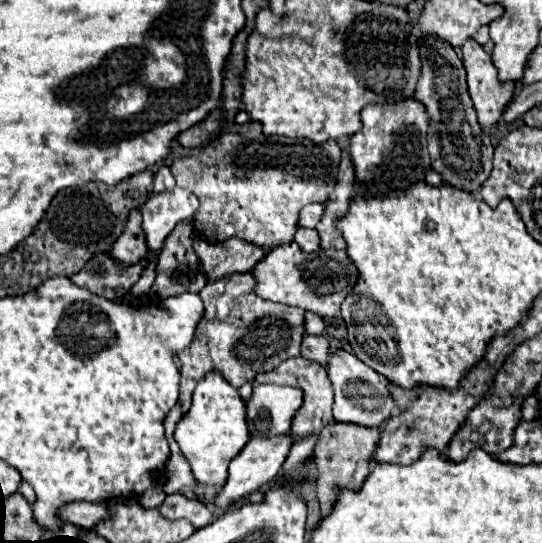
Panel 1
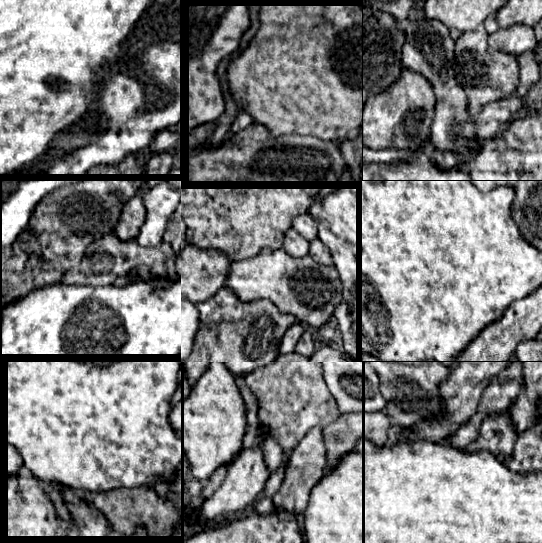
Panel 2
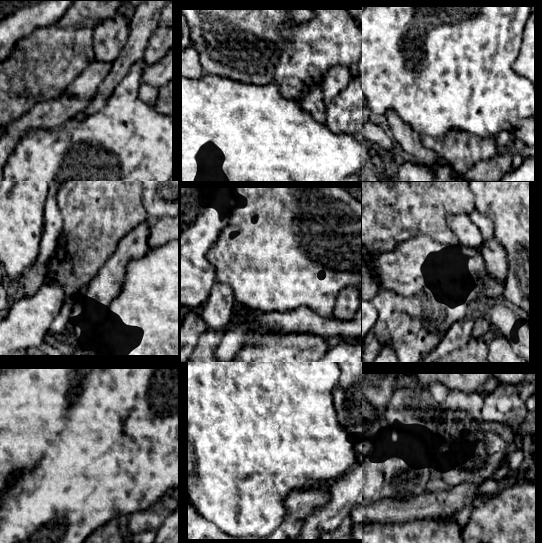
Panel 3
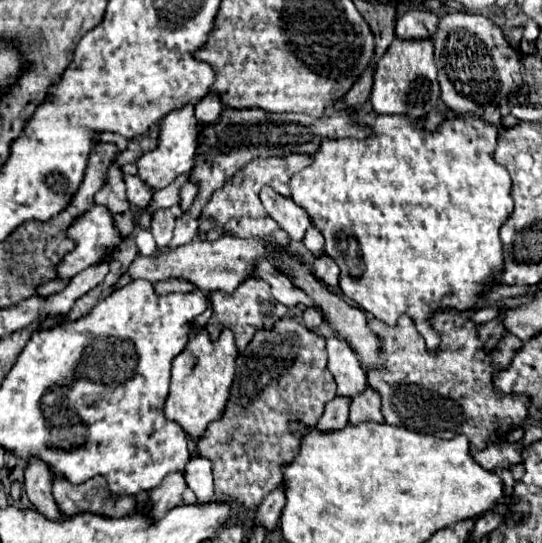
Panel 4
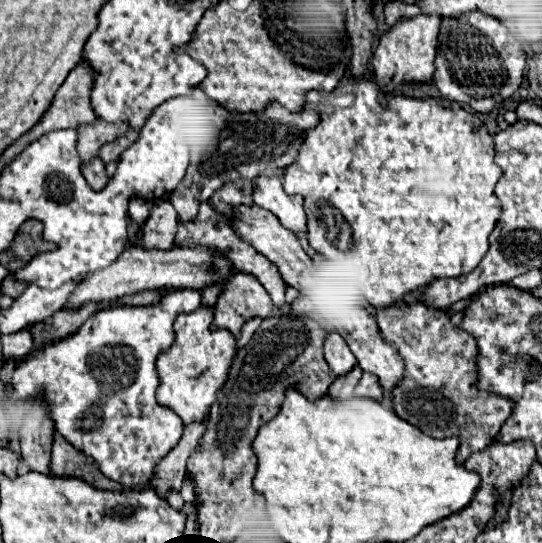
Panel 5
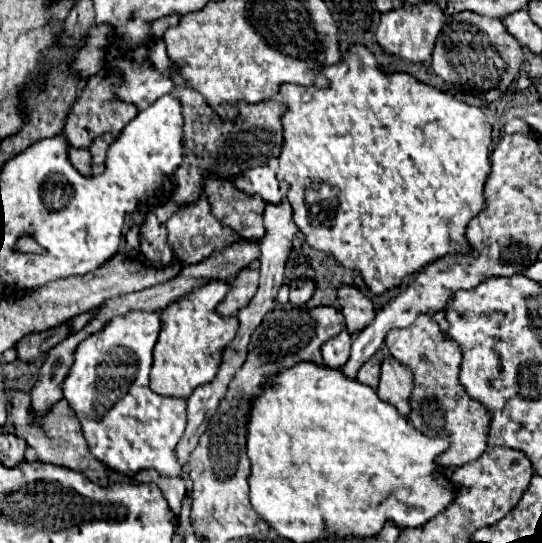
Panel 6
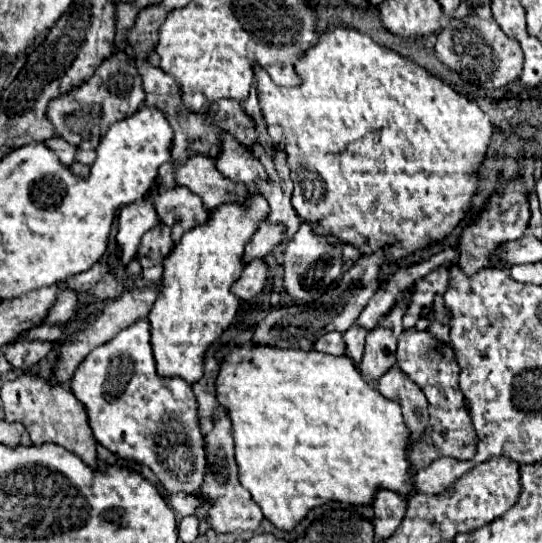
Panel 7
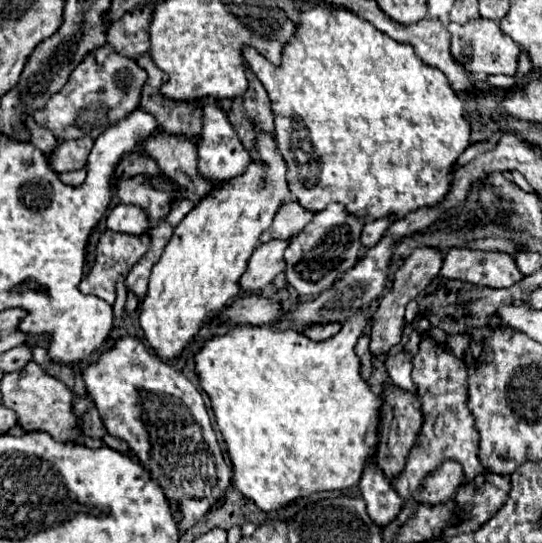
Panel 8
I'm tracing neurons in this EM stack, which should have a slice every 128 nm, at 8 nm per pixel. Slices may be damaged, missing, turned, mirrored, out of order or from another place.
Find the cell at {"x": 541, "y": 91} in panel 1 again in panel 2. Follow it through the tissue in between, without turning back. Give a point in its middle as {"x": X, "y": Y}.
{"x": 495, "y": 115}

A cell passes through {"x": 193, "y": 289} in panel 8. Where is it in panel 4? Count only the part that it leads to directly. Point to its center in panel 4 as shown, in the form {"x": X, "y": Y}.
{"x": 201, "y": 377}

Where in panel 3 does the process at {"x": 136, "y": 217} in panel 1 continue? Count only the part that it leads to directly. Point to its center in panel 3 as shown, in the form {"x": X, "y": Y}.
{"x": 111, "y": 38}

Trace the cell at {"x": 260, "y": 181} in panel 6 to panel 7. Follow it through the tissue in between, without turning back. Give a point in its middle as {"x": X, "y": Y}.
{"x": 236, "y": 163}

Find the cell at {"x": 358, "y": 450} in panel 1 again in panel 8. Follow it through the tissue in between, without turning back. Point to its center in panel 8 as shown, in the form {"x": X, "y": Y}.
{"x": 422, "y": 267}

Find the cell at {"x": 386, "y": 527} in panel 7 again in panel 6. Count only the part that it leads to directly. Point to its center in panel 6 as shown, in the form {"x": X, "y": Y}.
{"x": 385, "y": 542}

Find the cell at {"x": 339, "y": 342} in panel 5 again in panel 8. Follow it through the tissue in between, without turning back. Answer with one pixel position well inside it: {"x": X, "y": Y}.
{"x": 318, "y": 333}

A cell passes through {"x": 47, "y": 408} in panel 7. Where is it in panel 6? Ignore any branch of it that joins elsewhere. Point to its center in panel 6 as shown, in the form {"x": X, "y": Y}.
{"x": 59, "y": 442}

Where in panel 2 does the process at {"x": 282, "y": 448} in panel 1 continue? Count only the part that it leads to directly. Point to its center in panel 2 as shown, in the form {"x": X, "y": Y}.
{"x": 246, "y": 477}

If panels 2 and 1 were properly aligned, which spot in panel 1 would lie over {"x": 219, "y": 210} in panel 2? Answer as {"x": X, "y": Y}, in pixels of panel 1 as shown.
{"x": 225, "y": 202}

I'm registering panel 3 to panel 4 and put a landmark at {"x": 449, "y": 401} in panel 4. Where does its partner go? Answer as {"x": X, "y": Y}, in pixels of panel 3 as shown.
{"x": 269, "y": 45}

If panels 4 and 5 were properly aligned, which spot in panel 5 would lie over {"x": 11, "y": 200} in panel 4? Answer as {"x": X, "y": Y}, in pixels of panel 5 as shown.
{"x": 8, "y": 195}

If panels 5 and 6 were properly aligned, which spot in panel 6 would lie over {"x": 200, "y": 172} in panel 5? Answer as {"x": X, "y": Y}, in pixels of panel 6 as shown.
{"x": 200, "y": 172}

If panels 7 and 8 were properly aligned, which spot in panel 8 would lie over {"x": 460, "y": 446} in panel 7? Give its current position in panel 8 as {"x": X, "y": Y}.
{"x": 460, "y": 447}

